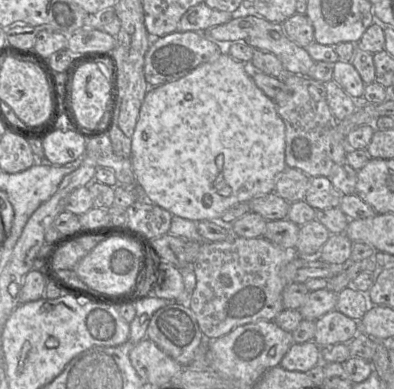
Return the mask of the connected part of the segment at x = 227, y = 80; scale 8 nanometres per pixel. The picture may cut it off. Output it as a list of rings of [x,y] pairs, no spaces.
[[[224,51],[213,60],[201,64],[178,80],[149,88],[143,100],[132,136],[131,162],[136,183],[143,188],[149,202],[162,207],[174,216],[194,222],[203,220],[220,221],[224,212],[231,206],[241,202],[249,202],[258,195],[274,192],[276,180],[286,168],[285,124],[277,112],[275,102],[256,86],[249,65],[233,59]]]

